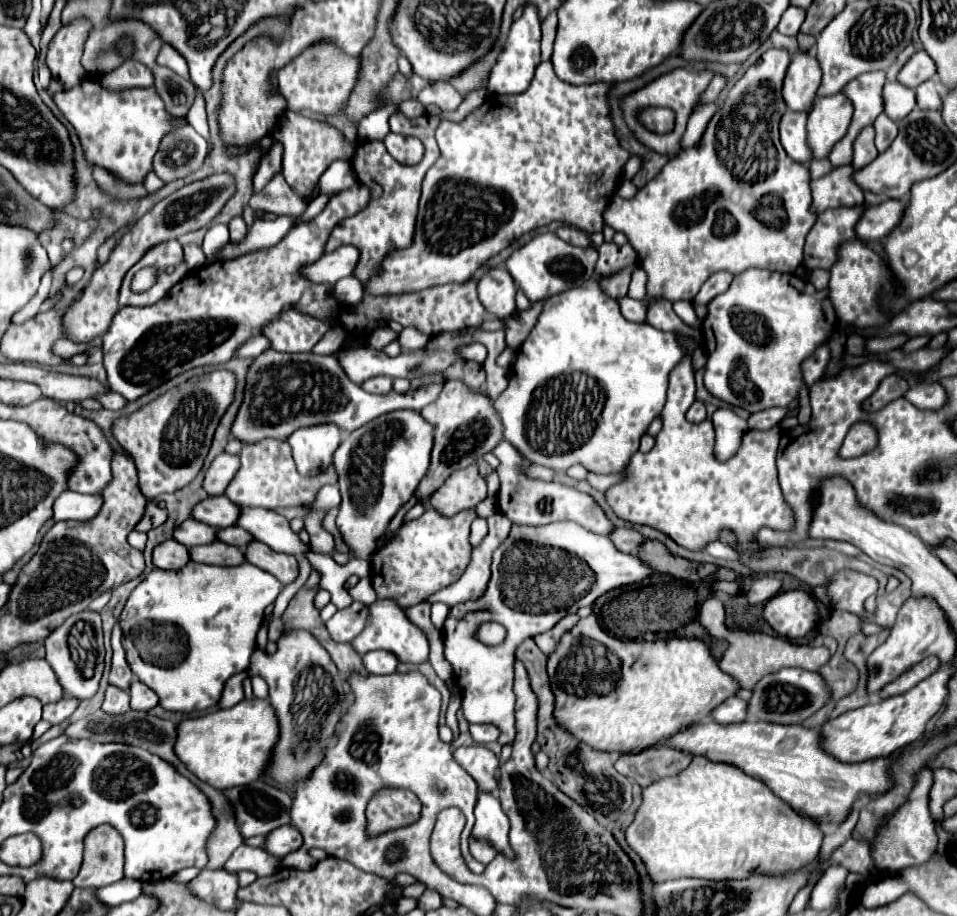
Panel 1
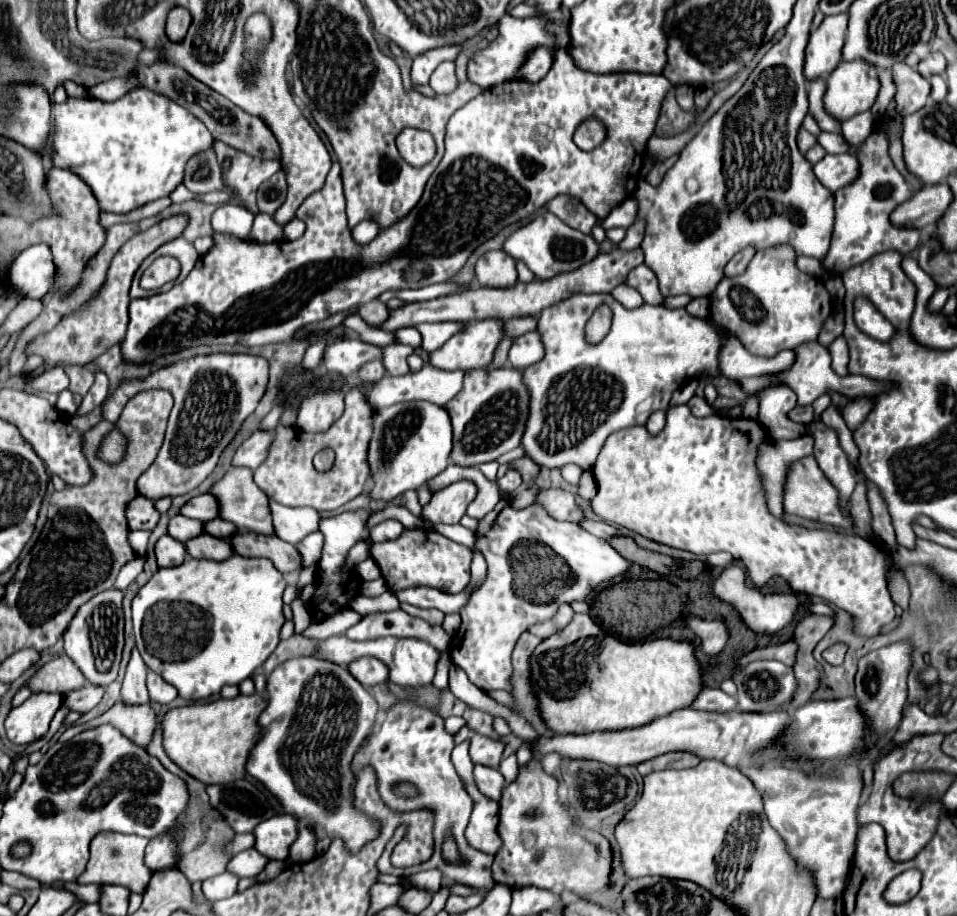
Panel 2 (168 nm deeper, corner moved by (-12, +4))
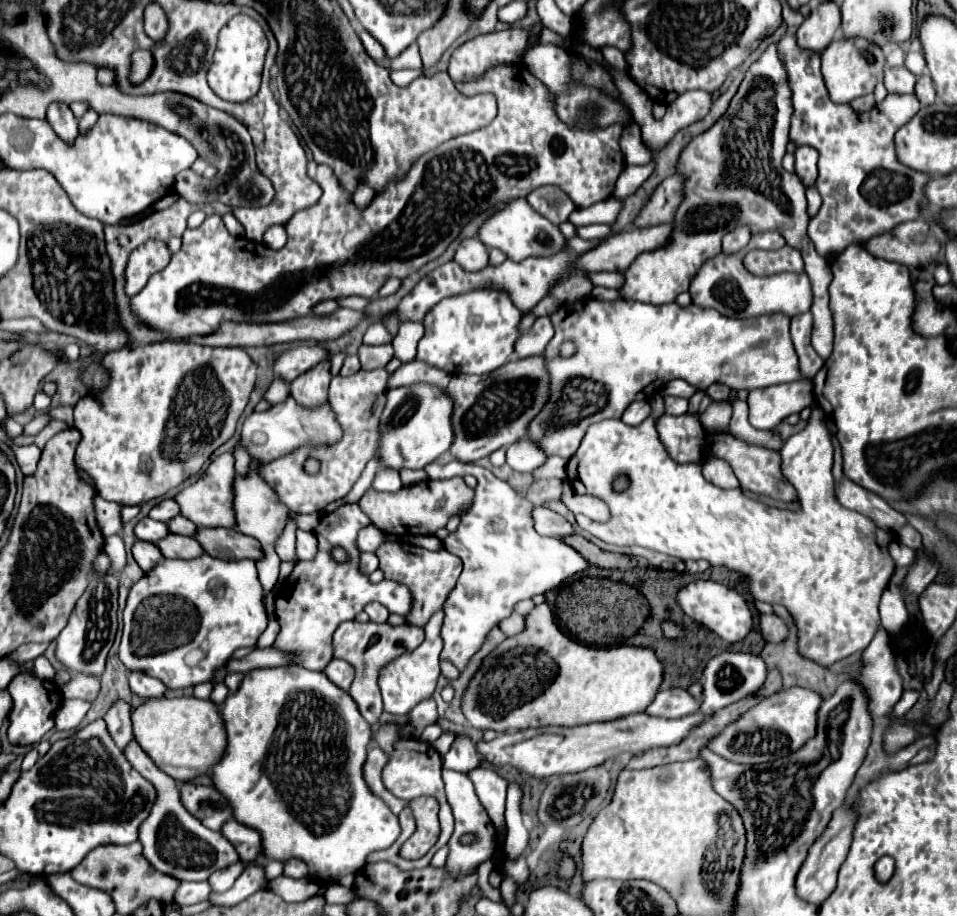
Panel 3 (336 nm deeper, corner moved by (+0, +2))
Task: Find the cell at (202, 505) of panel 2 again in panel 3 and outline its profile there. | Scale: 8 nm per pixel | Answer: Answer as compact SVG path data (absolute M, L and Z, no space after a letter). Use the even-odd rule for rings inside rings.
M162 500L158 506L150 510L150 518L166 522L166 524L176 516L180 516L180 506L176 506L176 500Z

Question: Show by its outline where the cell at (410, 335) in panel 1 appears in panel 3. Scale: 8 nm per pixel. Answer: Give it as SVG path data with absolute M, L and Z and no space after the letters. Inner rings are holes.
M372 324L366 334L364 334L364 342L366 344L390 344L392 342L392 334L388 332L388 328L384 324Z

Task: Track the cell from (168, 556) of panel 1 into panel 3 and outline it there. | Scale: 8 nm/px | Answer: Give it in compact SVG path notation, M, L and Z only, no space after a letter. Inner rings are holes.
M136 540L136 544L132 546L132 554L134 554L134 560L138 562L138 566L140 566L144 572L152 570L152 568L160 562L160 558L162 558L160 548L158 548L156 544L152 544L152 542L142 542L142 540Z

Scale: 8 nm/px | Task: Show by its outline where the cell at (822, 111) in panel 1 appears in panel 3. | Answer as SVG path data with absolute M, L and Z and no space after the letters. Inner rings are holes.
M850 38L850 40L834 40L822 52L822 76L826 90L836 104L850 104L852 100L872 94L874 86L882 80L884 68L884 54L880 48L872 46L864 38Z

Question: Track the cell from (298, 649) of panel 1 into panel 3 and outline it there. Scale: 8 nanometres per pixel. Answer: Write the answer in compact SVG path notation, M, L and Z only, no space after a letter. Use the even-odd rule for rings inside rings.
M278 666L278 668L252 670L244 676L238 692L230 694L226 698L226 702L222 704L222 718L226 722L228 748L226 748L222 760L212 768L212 782L230 800L230 804L234 808L234 818L238 822L250 826L250 828L256 828L262 834L262 848L264 848L266 858L280 860L280 862L286 862L288 858L300 858L308 864L312 876L334 882L346 874L358 872L366 864L366 856L370 852L384 850L384 848L392 846L392 842L398 838L398 834L400 834L398 816L394 816L388 810L388 806L384 802L380 802L380 798L376 798L368 790L368 786L362 778L362 764L366 760L368 742L372 738L370 726L368 726L368 722L364 722L354 698L348 692L340 690L336 684L332 684L324 672L312 672L312 670L306 670L302 666Z

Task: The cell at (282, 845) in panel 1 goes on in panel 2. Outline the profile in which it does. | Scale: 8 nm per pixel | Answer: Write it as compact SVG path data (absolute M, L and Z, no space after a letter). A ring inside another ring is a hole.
M272 816L254 828L254 848L268 860L286 860L288 850L298 834L298 824L292 816Z

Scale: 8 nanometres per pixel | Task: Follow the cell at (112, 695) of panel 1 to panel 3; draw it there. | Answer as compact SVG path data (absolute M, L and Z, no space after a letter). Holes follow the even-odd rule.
M136 740L128 742L128 748L122 750L128 762L146 778L150 780L156 790L158 798L152 806L150 816L140 826L140 842L144 846L144 856L152 862L152 866L164 874L172 874L180 880L208 880L208 876L220 868L226 868L234 862L238 862L236 848L220 834L212 832L206 826L202 826L200 820L196 820L180 802L180 794L176 790L176 784L170 776L160 772L152 758L138 746Z

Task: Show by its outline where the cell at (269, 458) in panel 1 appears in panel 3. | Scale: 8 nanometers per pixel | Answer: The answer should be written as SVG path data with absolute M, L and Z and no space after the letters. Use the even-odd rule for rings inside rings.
M384 368L376 370L360 370L352 376L336 376L330 384L330 406L342 428L340 442L324 444L324 446L300 446L286 454L284 458L276 458L268 464L258 466L258 474L272 486L278 494L278 500L288 506L290 512L296 514L312 514L322 512L330 502L344 498L350 488L360 478L366 464L374 458L378 446L378 418L386 404L386 380L388 372ZM308 456L314 456L322 462L322 470L318 476L308 476L302 470L302 464Z

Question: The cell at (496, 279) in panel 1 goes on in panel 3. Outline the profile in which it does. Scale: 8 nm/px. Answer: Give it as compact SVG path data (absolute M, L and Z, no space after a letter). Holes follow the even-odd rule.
M468 238L458 246L454 262L464 270L484 270L484 266L490 266L488 248L478 238Z

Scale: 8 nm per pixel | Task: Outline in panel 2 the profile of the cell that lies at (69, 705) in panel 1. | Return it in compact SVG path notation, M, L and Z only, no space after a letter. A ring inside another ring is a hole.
M86 684L80 690L72 690L64 696L64 702L70 706L70 710L76 710L80 714L90 712L104 696L104 688L96 684Z

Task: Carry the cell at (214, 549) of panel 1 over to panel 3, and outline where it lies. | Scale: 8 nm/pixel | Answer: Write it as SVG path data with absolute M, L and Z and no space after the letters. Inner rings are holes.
M168 534L166 538L162 538L158 542L160 552L166 558L200 558L204 556L204 548L200 546L200 542L196 542L196 538L190 536L178 536L178 534Z

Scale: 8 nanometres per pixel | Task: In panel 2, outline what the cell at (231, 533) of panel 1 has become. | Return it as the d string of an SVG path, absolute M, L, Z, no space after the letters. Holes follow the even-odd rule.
M220 518L204 522L204 532L206 534L212 534L216 538L228 538L228 536L232 536L234 530L236 530L234 524L228 524L226 520L220 520Z

